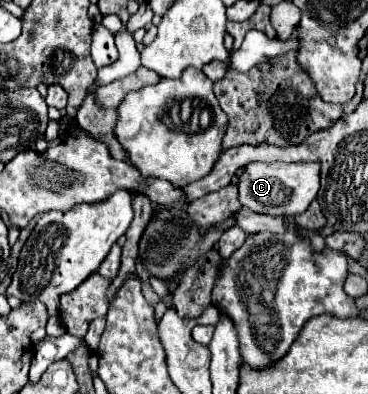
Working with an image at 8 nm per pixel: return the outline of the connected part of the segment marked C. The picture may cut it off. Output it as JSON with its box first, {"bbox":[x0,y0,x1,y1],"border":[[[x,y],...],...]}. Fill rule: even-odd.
{"bbox":[238,161,320,217],"border":[[[252,161],[238,177],[238,201],[256,213],[294,217],[308,209],[320,187],[318,165],[290,165],[290,163],[258,163]]]}

